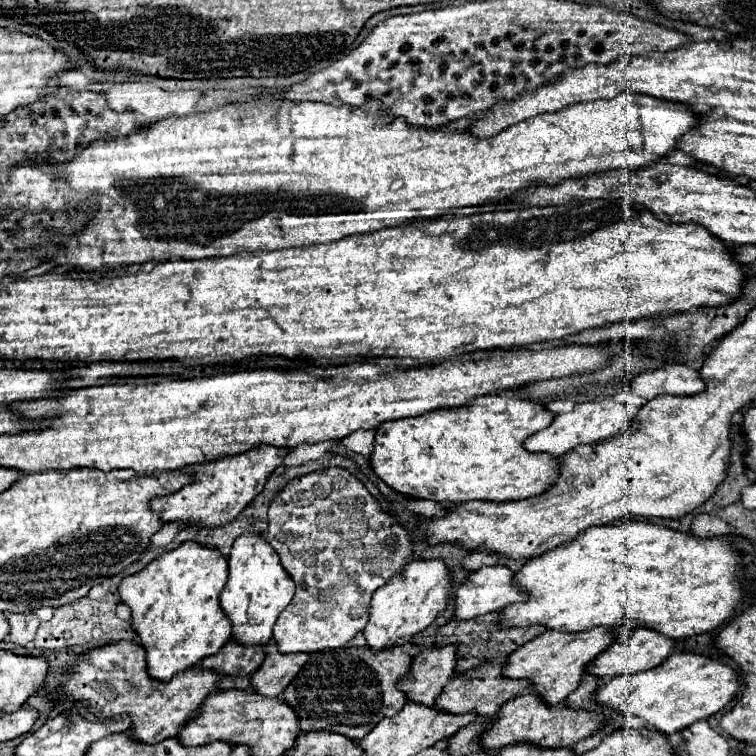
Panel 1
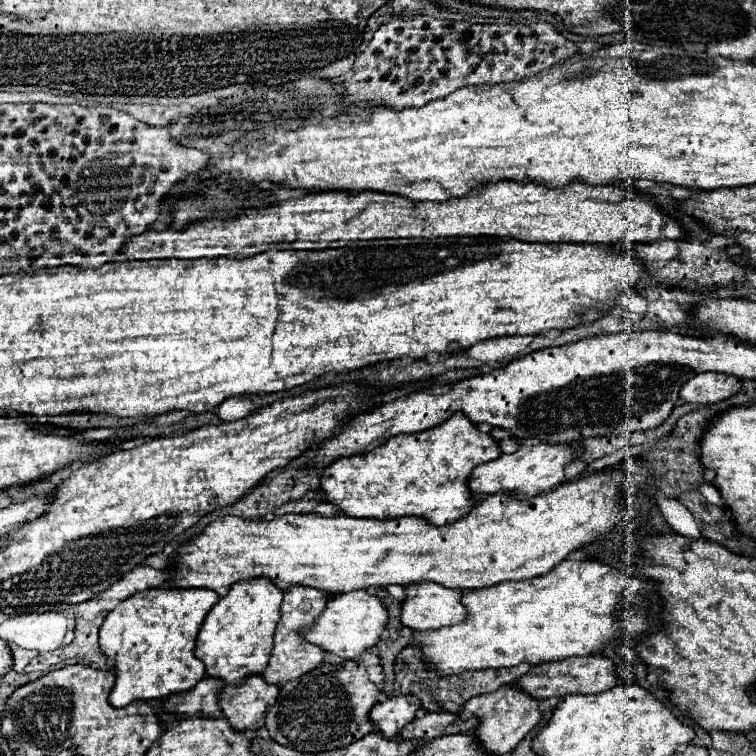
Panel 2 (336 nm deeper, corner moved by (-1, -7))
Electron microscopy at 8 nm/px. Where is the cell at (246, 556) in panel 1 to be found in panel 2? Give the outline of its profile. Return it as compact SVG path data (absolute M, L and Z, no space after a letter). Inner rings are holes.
M269 578L241 580L229 588L227 596L211 608L197 636L195 656L205 662L207 676L237 684L241 678L261 674L267 668L281 600L283 592Z

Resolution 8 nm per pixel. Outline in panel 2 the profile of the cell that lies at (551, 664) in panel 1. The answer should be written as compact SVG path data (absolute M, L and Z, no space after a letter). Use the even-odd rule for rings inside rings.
M509 684L503 686L501 690L495 690L493 694L479 694L477 698L465 702L461 718L471 718L471 716L477 716L481 720L475 734L477 740L483 744L483 748L493 754L509 754L539 724L543 712L539 710L539 700L535 700L529 694L523 694L519 686Z

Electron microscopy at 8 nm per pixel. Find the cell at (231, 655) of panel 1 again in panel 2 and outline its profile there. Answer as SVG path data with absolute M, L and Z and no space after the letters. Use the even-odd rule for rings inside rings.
M205 676L195 688L169 696L165 710L189 714L189 716L221 718L223 712L219 708L219 694L221 694L223 686L225 686L225 682L221 678Z

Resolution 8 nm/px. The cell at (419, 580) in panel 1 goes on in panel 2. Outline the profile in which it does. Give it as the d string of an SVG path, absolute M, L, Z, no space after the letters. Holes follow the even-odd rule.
M355 590L337 594L327 602L325 612L317 618L317 622L305 630L305 640L321 646L327 652L333 652L347 660L359 660L365 650L371 650L381 640L381 634L387 628L387 608L383 600L371 596L367 590Z

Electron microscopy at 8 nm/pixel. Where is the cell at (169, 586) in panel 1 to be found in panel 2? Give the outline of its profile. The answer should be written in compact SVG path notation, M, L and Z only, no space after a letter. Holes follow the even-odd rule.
M169 586L169 588L149 588L145 594L133 594L133 598L125 598L125 602L117 606L117 610L111 610L105 616L105 622L99 630L101 632L99 646L105 652L105 656L113 658L117 674L113 692L109 696L111 706L123 708L133 700L163 698L193 688L205 676L205 664L195 656L195 640L207 612L213 608L217 600L219 600L217 592L211 590Z

